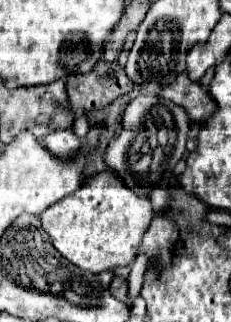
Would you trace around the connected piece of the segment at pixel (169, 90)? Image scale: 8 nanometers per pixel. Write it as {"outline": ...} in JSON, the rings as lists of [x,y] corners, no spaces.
{"outline":[[[185,73],[161,89],[159,95],[175,105],[181,105],[189,113],[191,123],[203,123],[215,111],[215,101],[209,97],[209,93],[205,93],[197,81],[189,81]]]}

